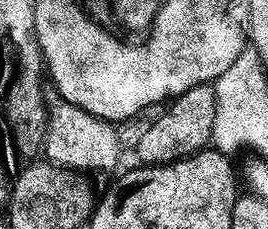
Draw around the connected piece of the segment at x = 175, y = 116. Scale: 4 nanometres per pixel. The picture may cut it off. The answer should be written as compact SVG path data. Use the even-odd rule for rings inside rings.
M211 85L190 88L185 94L171 99L164 114L137 139L134 153L141 158L144 166L165 166L179 158L200 153L212 141L215 107L216 91Z

